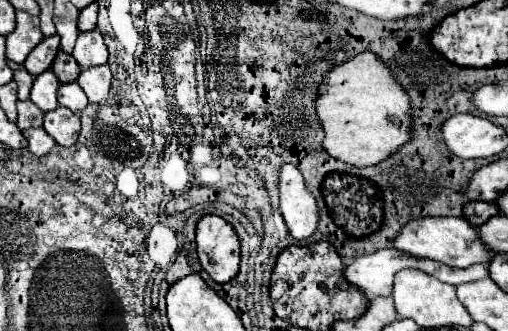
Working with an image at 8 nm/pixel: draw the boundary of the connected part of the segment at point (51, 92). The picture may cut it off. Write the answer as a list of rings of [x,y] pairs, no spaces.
[[[45,71],[39,77],[35,77],[33,89],[31,89],[31,101],[41,109],[41,111],[53,111],[57,103],[57,87],[59,79],[55,77],[53,71]]]

